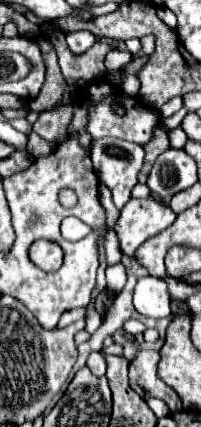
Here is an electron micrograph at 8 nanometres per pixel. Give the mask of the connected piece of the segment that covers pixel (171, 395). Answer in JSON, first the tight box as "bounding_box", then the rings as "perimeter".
{"bounding_box":[129,351,181,411],"perimeter":[[[139,351],[129,363],[129,385],[141,397],[159,397],[171,411],[181,411],[179,395],[157,375],[159,353],[157,351]]]}

